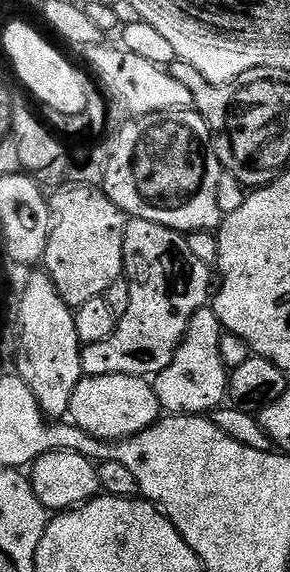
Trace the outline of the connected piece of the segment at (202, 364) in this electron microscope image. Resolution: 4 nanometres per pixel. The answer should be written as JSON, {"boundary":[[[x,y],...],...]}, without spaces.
{"boundary":[[[201,307],[192,317],[184,333],[174,359],[160,374],[153,376],[152,386],[158,406],[163,412],[176,415],[202,415],[210,413],[228,399],[228,368],[221,357],[223,330],[216,313],[209,307]]]}

